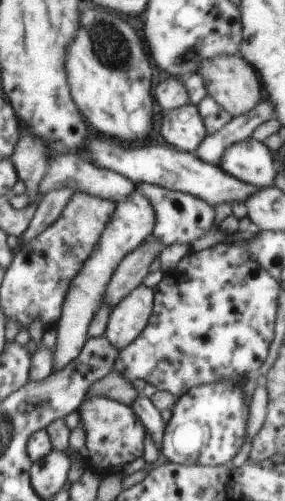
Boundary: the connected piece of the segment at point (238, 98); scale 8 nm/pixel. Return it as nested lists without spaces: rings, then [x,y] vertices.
[[[220,55],[214,59],[208,59],[202,63],[200,73],[206,77],[206,85],[210,89],[212,97],[220,102],[232,115],[243,116],[251,112],[260,101],[260,83],[254,73],[254,69],[246,63],[246,59],[241,55]]]

